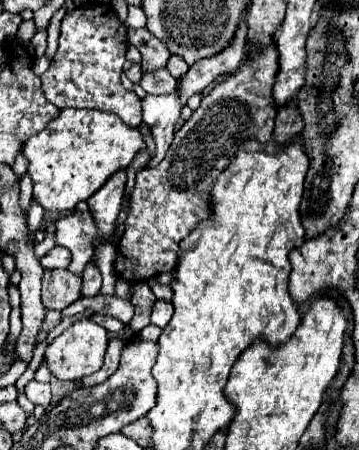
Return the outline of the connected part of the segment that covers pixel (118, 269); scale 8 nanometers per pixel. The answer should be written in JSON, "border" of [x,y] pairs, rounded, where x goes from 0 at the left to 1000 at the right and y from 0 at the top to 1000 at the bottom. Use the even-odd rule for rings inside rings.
{"border":[[[738,111],[716,129],[682,129],[677,147],[655,164],[632,164],[577,213],[565,213],[560,236],[532,253],[532,262],[487,293],[487,311],[460,347],[460,356],[415,378],[387,378],[376,396],[376,418],[365,427],[365,467],[348,489],[348,516],[337,524],[337,551],[320,569],[320,609],[348,627],[404,627],[421,613],[476,604],[493,587],[499,538],[571,484],[582,484],[582,422],[599,396],[632,373],[643,347],[660,329],[694,311],[716,307],[744,316],[760,293],[760,271],[772,253],[772,231],[760,218],[760,191],[777,156],[772,111]]]}

